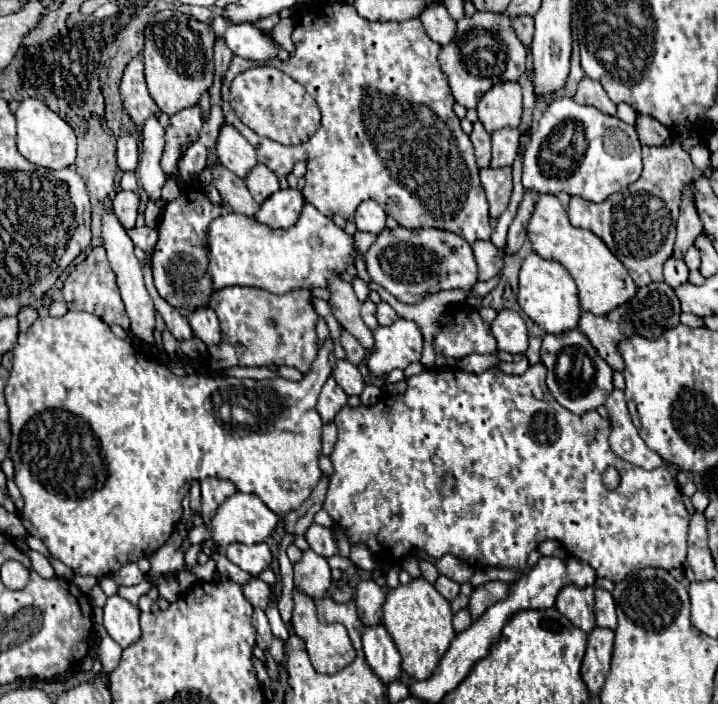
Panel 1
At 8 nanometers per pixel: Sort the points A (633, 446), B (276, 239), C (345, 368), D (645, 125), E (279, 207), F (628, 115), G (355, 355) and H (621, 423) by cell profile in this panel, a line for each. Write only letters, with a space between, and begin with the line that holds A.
A H
B
C
D
E
F
G

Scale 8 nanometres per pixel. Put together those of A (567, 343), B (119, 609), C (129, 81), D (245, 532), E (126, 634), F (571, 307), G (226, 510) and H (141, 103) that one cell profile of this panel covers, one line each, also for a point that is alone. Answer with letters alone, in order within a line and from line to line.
A
B E
C H
D G
F

